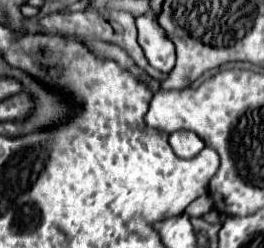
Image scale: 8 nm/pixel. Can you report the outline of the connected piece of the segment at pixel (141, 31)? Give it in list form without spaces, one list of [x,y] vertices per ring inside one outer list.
[[[138,16],[136,26],[138,26],[138,44],[142,46],[150,66],[168,74],[176,64],[172,42],[164,36],[164,30],[152,16]]]

